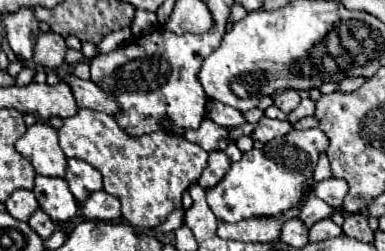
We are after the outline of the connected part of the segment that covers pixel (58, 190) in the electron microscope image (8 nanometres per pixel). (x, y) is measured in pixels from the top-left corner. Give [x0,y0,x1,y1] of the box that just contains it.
[32,175,78,221]

